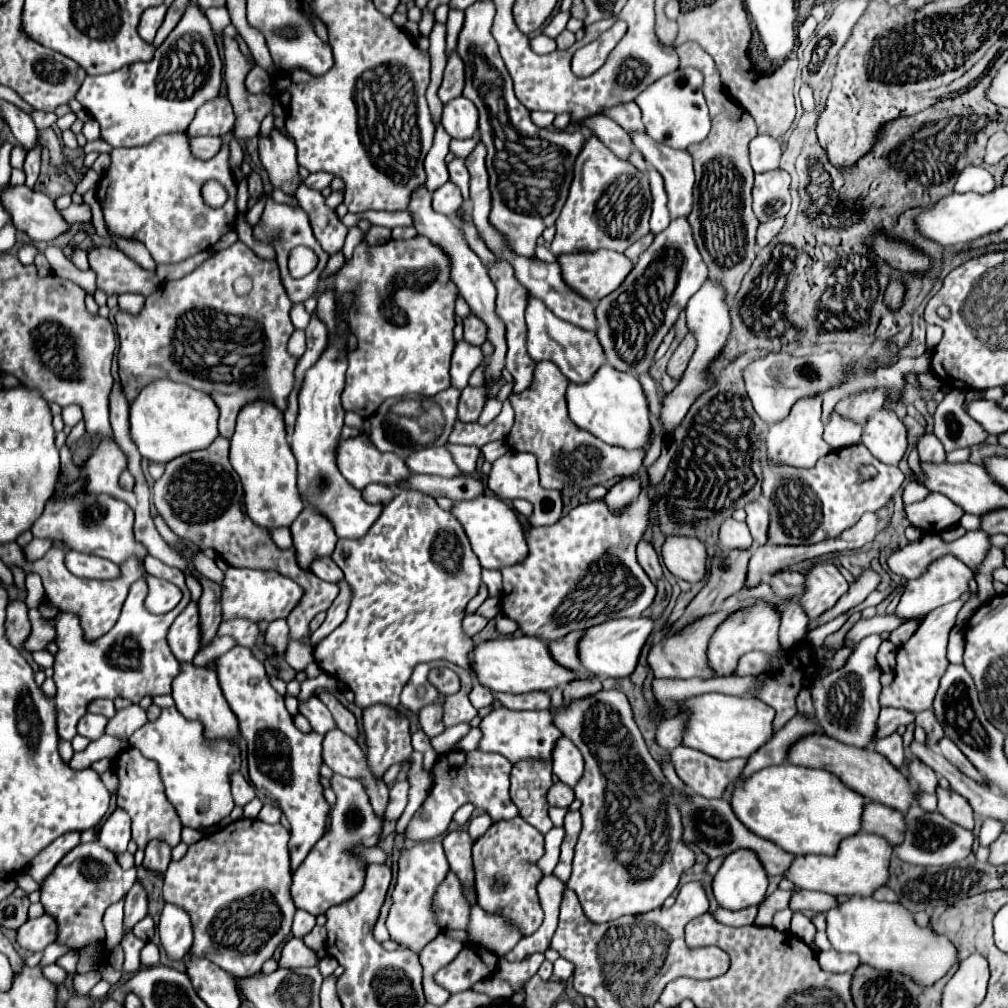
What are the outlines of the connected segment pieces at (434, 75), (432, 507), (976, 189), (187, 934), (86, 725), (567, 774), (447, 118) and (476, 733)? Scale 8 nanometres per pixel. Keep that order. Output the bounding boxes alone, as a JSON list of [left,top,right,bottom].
[[427,23,447,95],[313,491,481,709],[955,165,995,193],[157,905,193,961],[77,713,109,741],[553,739,583,787],[443,97,477,139],[455,727,482,751]]

